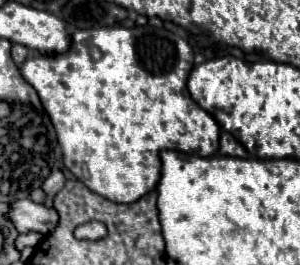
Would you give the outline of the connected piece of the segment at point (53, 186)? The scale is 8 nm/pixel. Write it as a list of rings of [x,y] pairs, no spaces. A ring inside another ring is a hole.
[[[53,170],[49,174],[49,178],[43,182],[43,190],[46,194],[45,205],[47,207],[53,206],[53,196],[63,188],[63,184],[65,184],[65,176],[63,176],[61,170]]]

